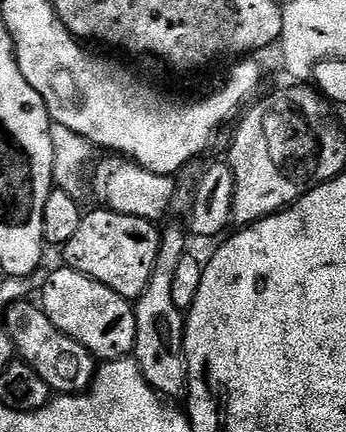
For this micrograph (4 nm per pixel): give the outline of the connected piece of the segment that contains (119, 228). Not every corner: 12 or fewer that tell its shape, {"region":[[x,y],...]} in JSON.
{"region":[[87,210],[65,266],[137,301],[162,244],[149,219]]}

